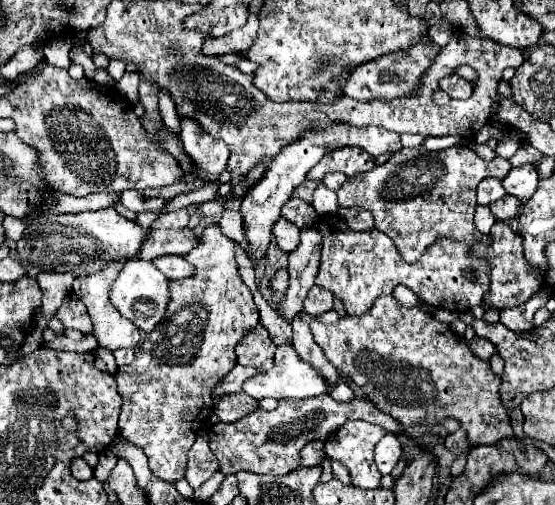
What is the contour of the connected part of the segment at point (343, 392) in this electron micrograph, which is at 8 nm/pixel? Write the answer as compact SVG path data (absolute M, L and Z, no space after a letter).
M339 382L339 384L329 392L329 396L331 396L333 400L337 400L337 402L349 402L349 400L353 398L353 390L351 390L347 384Z

